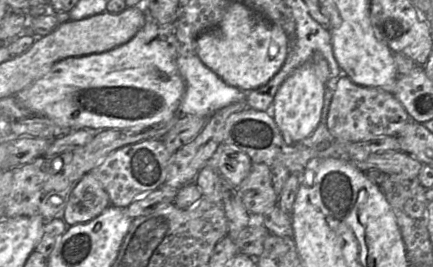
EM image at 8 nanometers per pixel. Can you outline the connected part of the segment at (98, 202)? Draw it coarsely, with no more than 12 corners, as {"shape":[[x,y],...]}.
{"shape":[[87,173],[64,208],[69,226],[89,222],[110,205],[99,180]]}

